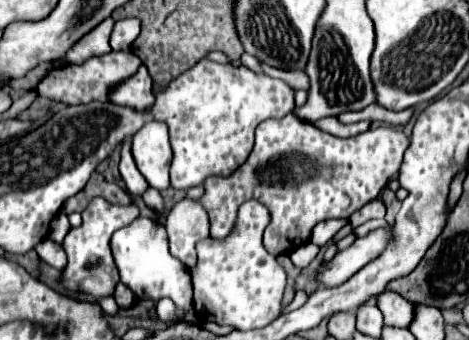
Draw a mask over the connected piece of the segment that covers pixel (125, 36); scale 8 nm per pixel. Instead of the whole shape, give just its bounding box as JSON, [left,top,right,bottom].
[110,18,140,50]

